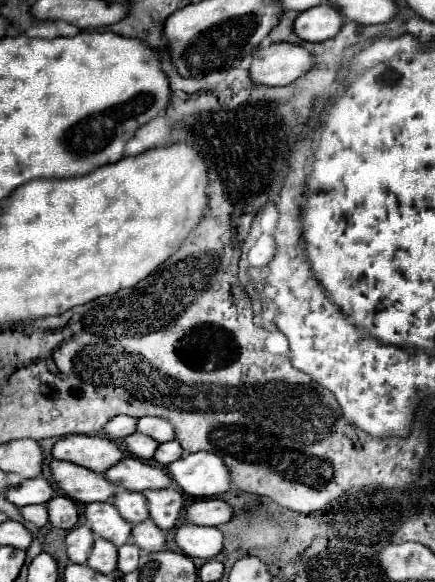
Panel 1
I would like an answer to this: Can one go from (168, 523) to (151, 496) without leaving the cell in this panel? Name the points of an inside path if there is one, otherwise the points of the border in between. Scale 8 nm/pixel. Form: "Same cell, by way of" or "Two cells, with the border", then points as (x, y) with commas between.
Same cell, by way of (164, 521)

